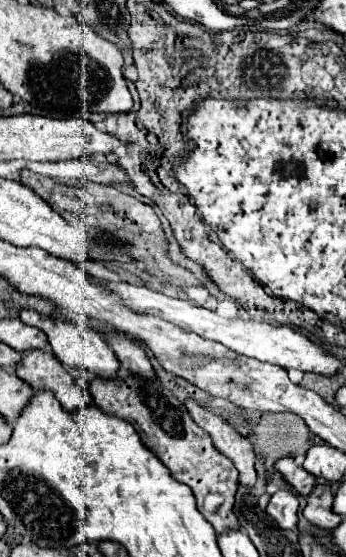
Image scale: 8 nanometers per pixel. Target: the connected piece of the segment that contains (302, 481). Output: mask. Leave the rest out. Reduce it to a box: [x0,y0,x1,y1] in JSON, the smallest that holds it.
[274,457,316,495]

